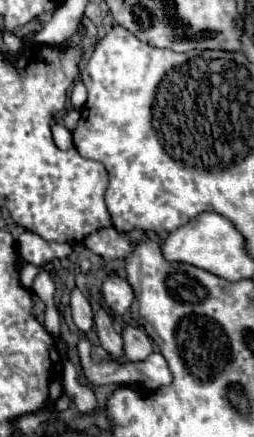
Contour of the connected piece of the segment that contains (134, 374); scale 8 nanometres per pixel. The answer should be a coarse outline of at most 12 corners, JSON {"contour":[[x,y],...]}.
{"contour":[[89,339],[77,343],[81,369],[93,385],[159,389],[173,381],[161,353],[145,361],[91,359]]}

